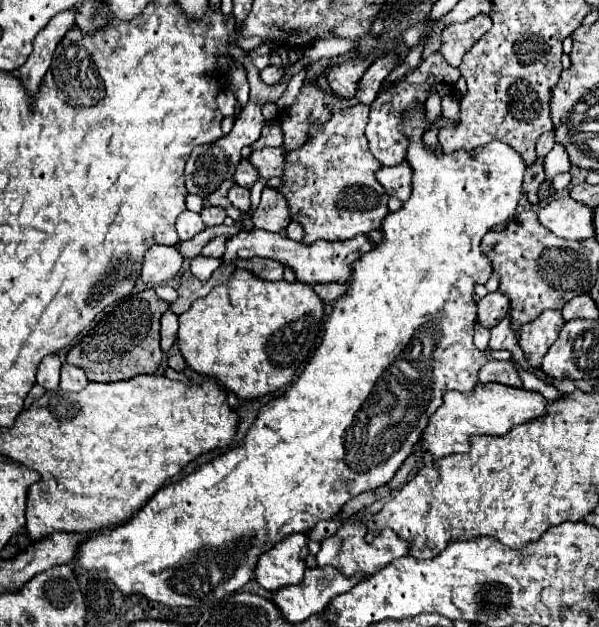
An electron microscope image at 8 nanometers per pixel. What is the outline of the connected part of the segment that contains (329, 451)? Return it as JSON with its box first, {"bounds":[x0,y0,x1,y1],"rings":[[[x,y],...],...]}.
{"bounds":[75,108,525,606],"rings":[[[415,108],[407,120],[401,124],[403,134],[411,140],[411,146],[407,150],[407,160],[413,168],[413,194],[407,202],[403,202],[403,208],[397,212],[389,212],[382,222],[381,231],[383,242],[375,246],[371,252],[367,252],[359,262],[353,266],[353,278],[349,282],[347,294],[333,304],[333,312],[325,324],[325,336],[321,346],[315,350],[313,358],[309,360],[309,366],[301,372],[299,380],[293,382],[283,396],[275,398],[273,402],[265,404],[259,410],[259,418],[247,432],[243,446],[231,448],[211,460],[209,464],[201,466],[193,474],[185,476],[179,482],[171,482],[169,486],[163,486],[151,500],[151,504],[145,504],[127,524],[121,524],[119,528],[97,532],[95,536],[87,538],[75,554],[75,574],[85,574],[91,570],[105,570],[109,580],[117,586],[117,590],[123,596],[137,594],[145,596],[147,600],[161,602],[165,606],[203,606],[209,602],[217,602],[227,594],[237,592],[243,584],[247,584],[253,578],[255,562],[257,558],[271,550],[277,542],[285,540],[291,534],[307,532],[311,530],[319,520],[329,520],[335,512],[343,508],[343,504],[355,496],[359,496],[365,490],[373,490],[385,482],[389,482],[399,466],[405,462],[405,458],[413,452],[413,446],[419,442],[431,414],[441,406],[443,394],[449,390],[471,390],[479,382],[477,374],[479,368],[487,362],[481,356],[481,350],[473,344],[473,328],[475,328],[475,314],[477,304],[473,302],[473,286],[477,282],[485,284],[491,276],[491,264],[489,258],[481,252],[479,244],[481,238],[497,228],[499,224],[505,224],[519,204],[519,198],[523,194],[523,172],[525,164],[523,158],[519,158],[519,152],[515,152],[509,144],[503,142],[489,142],[485,146],[479,146],[475,150],[457,150],[453,154],[439,154],[429,152],[421,140],[427,122],[425,122],[425,110]]]}

